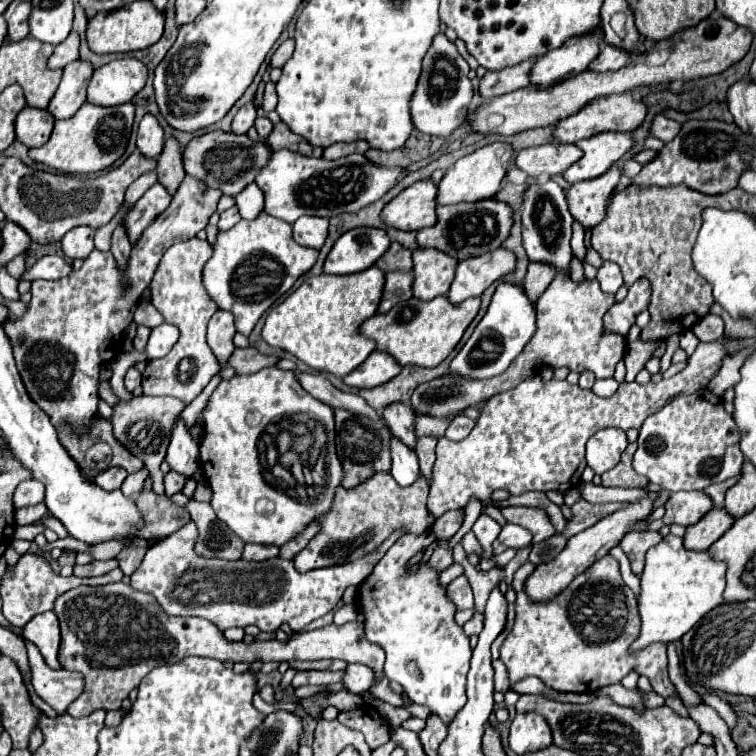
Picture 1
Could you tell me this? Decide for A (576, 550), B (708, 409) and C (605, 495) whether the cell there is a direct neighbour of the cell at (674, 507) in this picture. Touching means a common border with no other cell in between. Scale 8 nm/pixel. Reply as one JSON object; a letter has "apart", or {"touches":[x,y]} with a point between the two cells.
{"A":{"touches":[635,521]},"B":{"touches":[687,491]},"C":"apart"}

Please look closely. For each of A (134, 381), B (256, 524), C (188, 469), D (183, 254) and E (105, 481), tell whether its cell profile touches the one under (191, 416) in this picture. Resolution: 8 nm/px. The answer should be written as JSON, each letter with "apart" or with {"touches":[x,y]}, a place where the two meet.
{"A":"apart","B":{"touches":[210,396]},"C":{"touches":[184,422]},"D":{"touches":[202,389]},"E":"apart"}

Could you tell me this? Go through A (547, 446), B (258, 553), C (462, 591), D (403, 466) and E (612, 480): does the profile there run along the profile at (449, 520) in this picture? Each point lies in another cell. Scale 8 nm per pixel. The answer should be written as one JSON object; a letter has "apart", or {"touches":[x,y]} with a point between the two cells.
{"A":{"touches":[447,511]},"B":"apart","C":"apart","D":"apart","E":"apart"}

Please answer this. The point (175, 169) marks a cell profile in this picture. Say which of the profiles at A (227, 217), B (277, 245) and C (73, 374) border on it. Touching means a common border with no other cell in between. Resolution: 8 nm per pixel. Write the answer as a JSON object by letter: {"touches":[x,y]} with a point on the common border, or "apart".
{"A":"apart","B":"apart","C":{"touches":[179,184]}}

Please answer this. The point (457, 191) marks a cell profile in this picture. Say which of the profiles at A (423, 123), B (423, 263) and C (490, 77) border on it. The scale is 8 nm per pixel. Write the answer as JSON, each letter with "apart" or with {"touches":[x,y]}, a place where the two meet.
{"A":"apart","B":"apart","C":"apart"}

